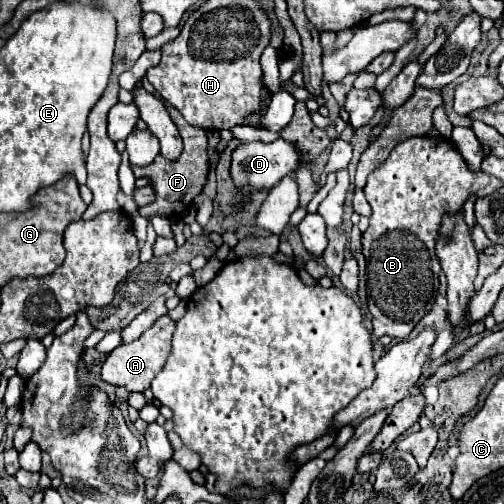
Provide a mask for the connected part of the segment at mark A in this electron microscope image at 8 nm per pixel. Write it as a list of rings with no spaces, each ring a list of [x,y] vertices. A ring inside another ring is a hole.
[[[168,315],[158,317],[154,321],[154,325],[148,331],[144,331],[144,335],[140,335],[138,339],[134,339],[130,343],[118,345],[102,365],[102,379],[106,383],[118,385],[118,387],[122,385],[128,391],[148,389],[152,379],[162,371],[162,367],[164,367],[164,363],[170,355],[170,339],[172,339],[172,333],[174,333],[174,325],[176,323]]]

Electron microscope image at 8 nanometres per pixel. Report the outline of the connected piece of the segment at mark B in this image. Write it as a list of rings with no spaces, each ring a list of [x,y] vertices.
[[[410,137],[404,143],[398,143],[394,151],[390,151],[388,159],[368,175],[368,183],[364,187],[364,195],[372,207],[370,227],[362,235],[362,253],[366,257],[366,295],[368,309],[372,313],[372,335],[380,339],[382,335],[406,339],[416,323],[432,309],[436,293],[438,293],[438,275],[440,261],[434,253],[436,235],[440,229],[440,215],[444,215],[444,207],[462,207],[464,201],[476,193],[478,197],[490,195],[500,189],[502,183],[486,173],[472,173],[458,153],[452,141],[442,137]]]

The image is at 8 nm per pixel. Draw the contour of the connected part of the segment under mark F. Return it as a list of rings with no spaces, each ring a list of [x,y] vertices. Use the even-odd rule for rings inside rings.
[[[166,103],[166,109],[170,111],[170,117],[176,123],[176,127],[178,127],[178,131],[180,131],[180,135],[184,139],[184,151],[182,151],[182,155],[176,161],[168,161],[166,157],[158,155],[154,159],[154,163],[150,163],[146,167],[132,167],[132,171],[134,171],[136,177],[148,177],[150,183],[152,183],[152,189],[156,193],[156,201],[140,207],[138,213],[142,217],[146,217],[146,219],[158,215],[162,219],[176,221],[176,219],[184,217],[184,213],[192,205],[194,197],[200,195],[202,187],[206,185],[208,173],[210,173],[210,161],[208,161],[208,153],[206,153],[206,145],[208,145],[206,131],[200,131],[200,127],[190,125],[170,103]]]

